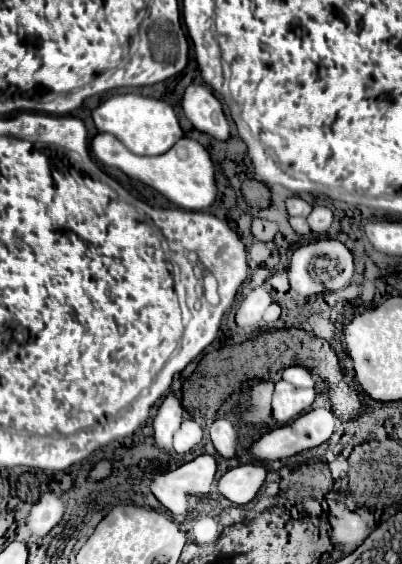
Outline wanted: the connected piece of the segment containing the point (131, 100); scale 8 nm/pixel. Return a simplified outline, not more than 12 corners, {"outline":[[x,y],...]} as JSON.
{"outline":[[115,94],[91,116],[127,150],[163,154],[183,136],[173,108]]}

